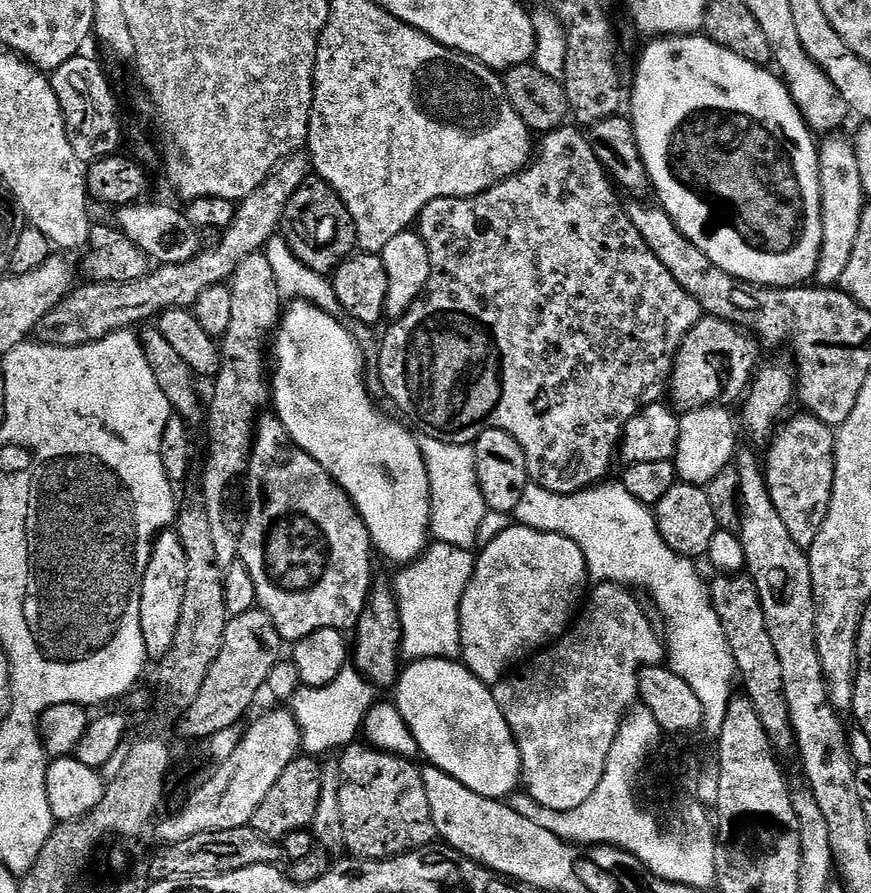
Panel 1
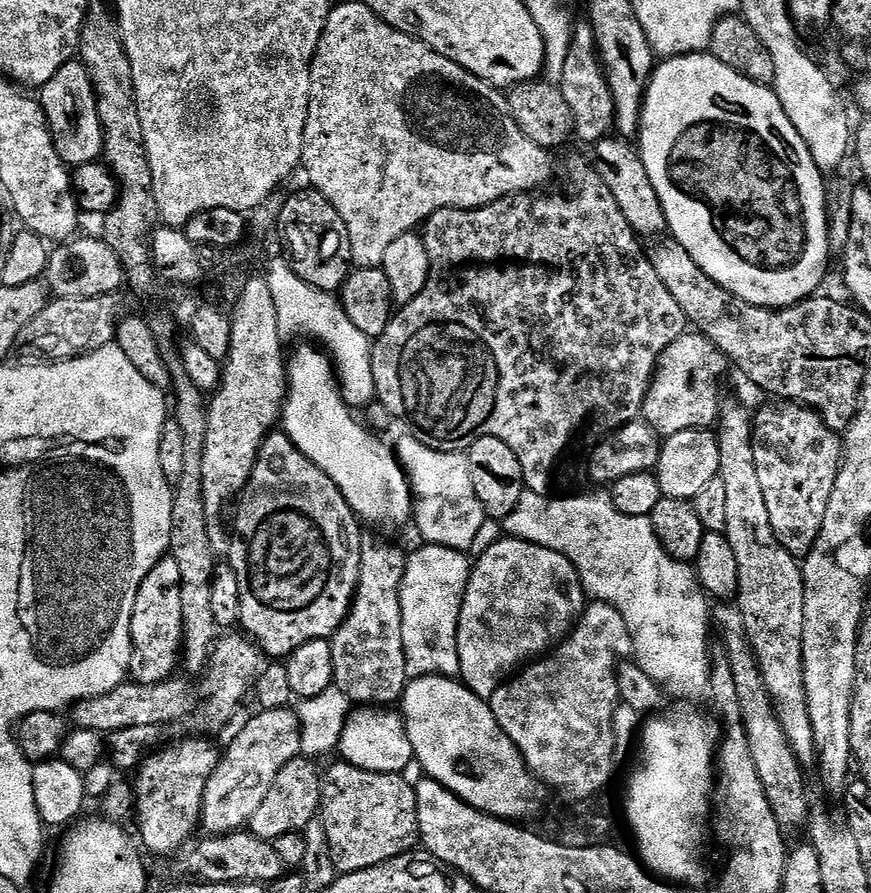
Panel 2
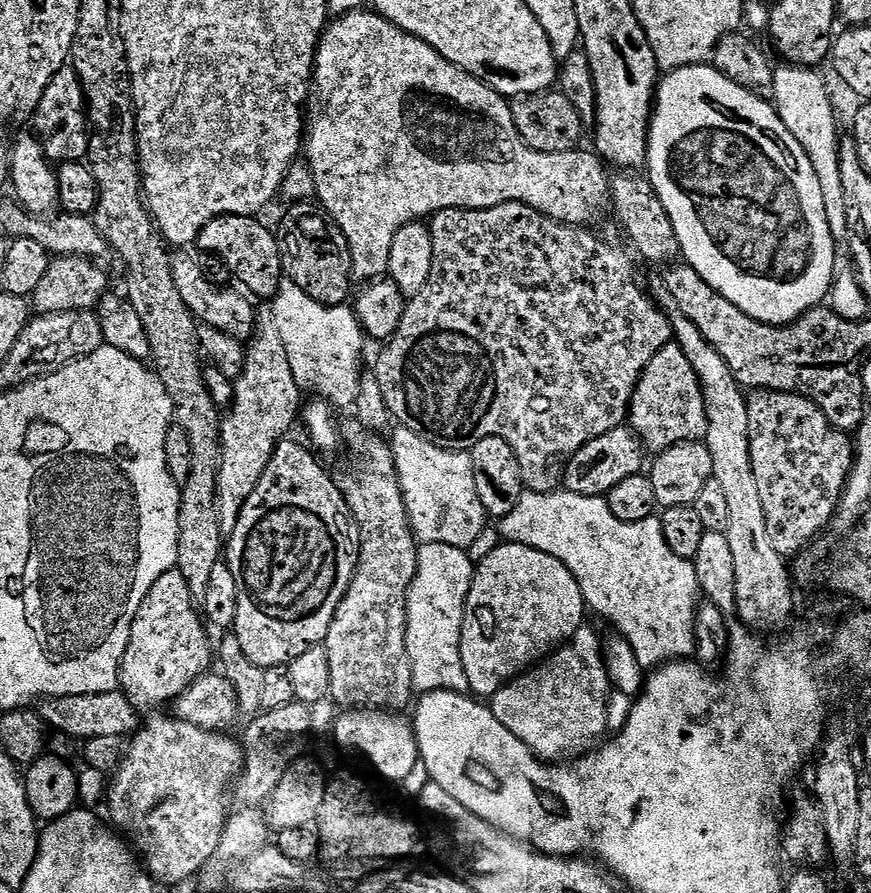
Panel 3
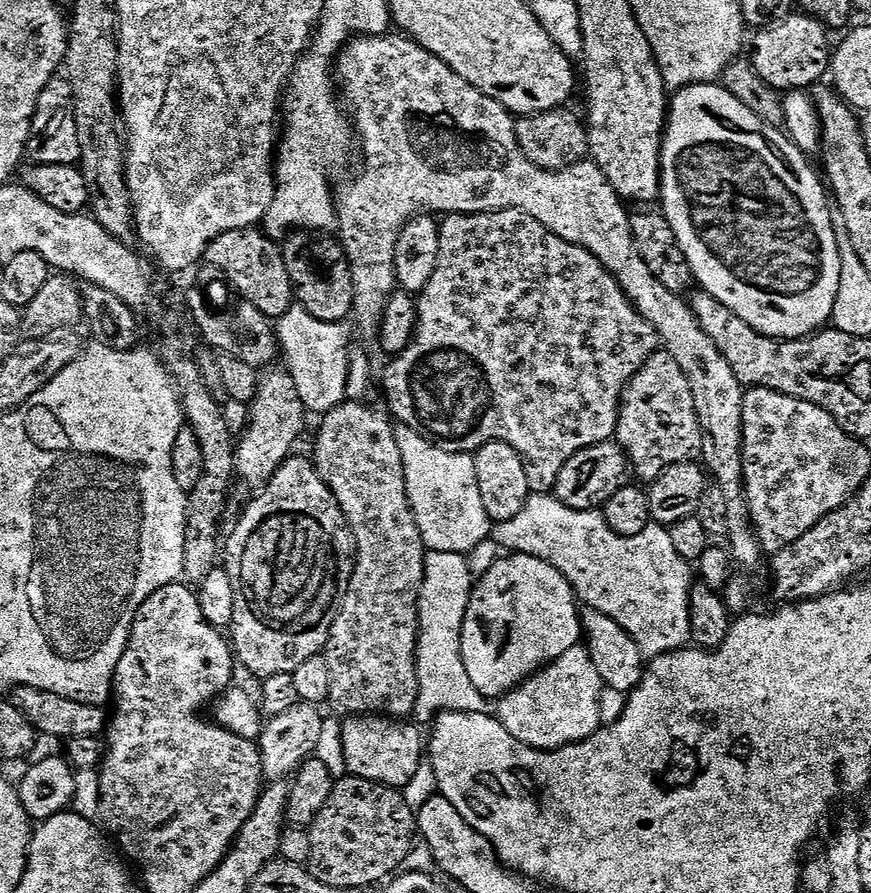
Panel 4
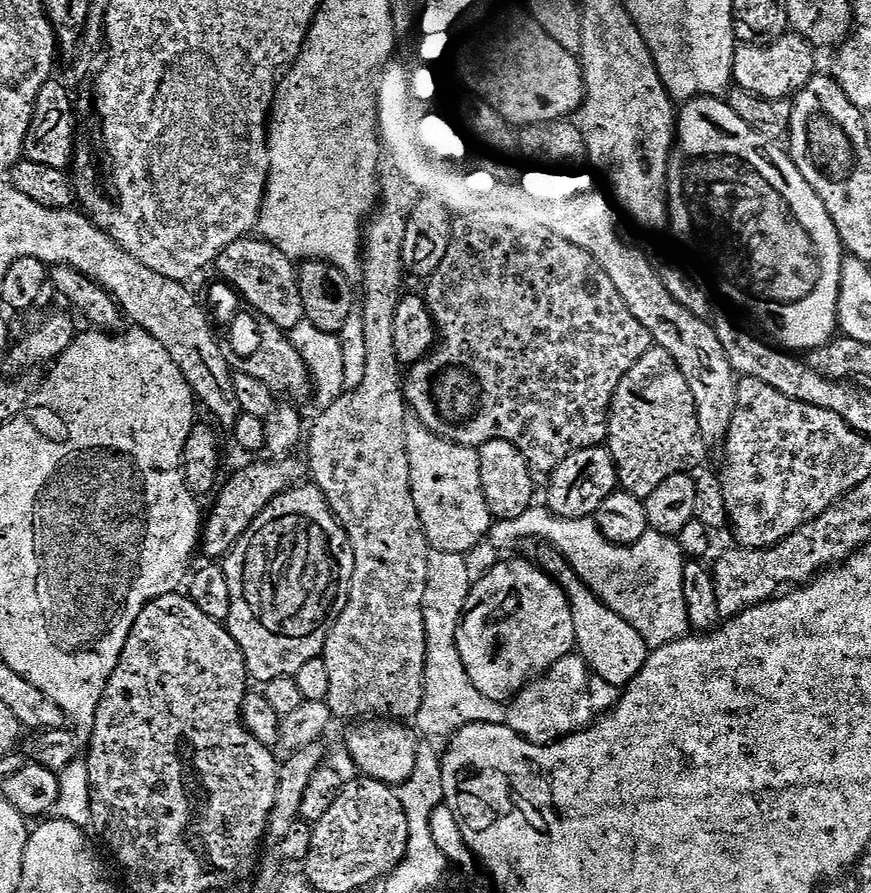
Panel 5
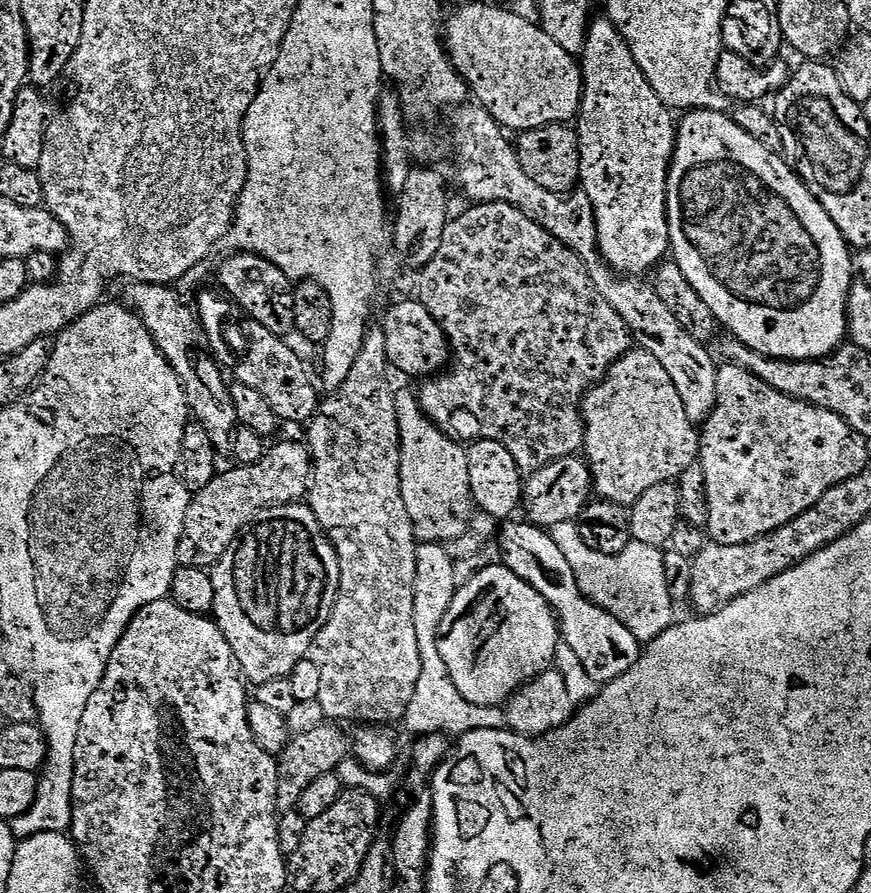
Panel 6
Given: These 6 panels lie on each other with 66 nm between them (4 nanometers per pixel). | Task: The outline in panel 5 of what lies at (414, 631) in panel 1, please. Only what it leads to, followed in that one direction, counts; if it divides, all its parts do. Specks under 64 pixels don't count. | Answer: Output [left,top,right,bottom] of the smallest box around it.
[412,551,507,738]

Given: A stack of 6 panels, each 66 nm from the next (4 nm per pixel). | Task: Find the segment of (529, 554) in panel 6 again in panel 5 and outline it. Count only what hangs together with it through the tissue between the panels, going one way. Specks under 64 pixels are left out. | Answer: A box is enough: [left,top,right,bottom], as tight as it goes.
[534,546,650,689]

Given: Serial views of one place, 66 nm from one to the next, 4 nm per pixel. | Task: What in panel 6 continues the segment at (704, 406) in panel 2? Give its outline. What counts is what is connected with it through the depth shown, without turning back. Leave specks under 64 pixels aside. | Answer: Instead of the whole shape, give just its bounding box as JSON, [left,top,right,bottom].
[583,350,700,506]

